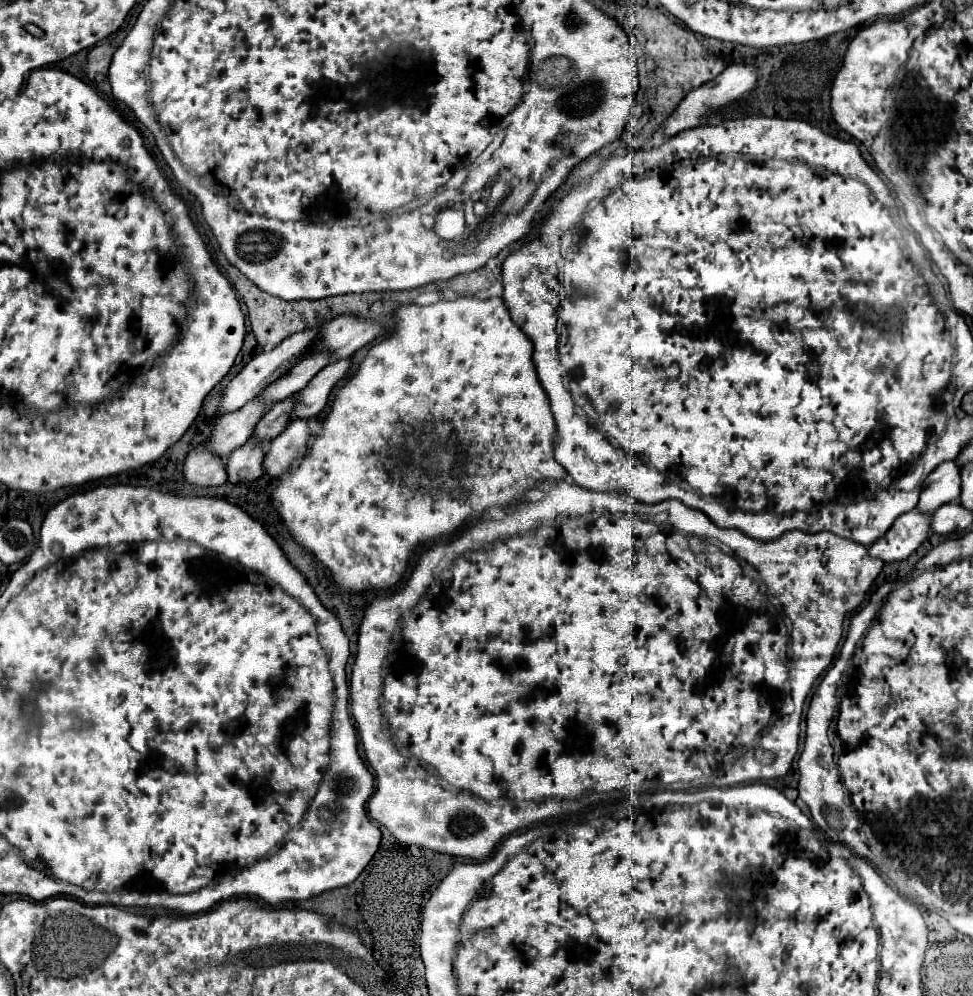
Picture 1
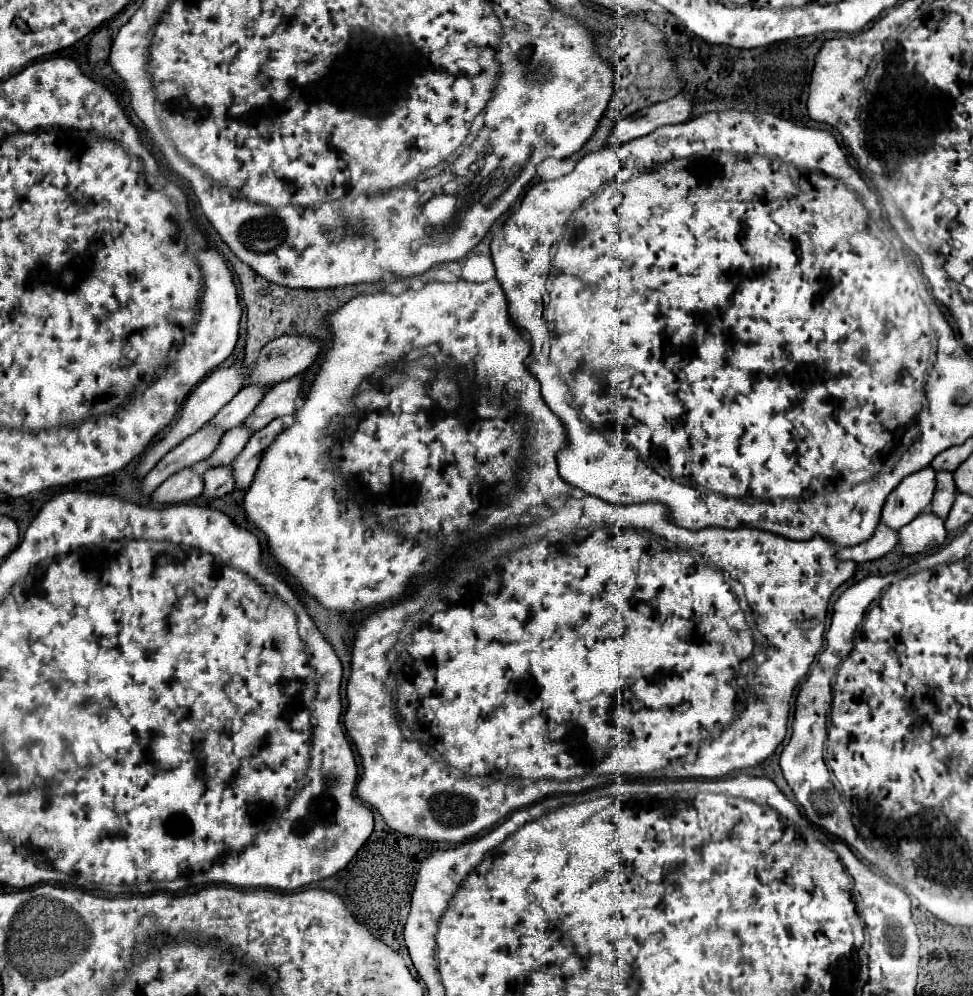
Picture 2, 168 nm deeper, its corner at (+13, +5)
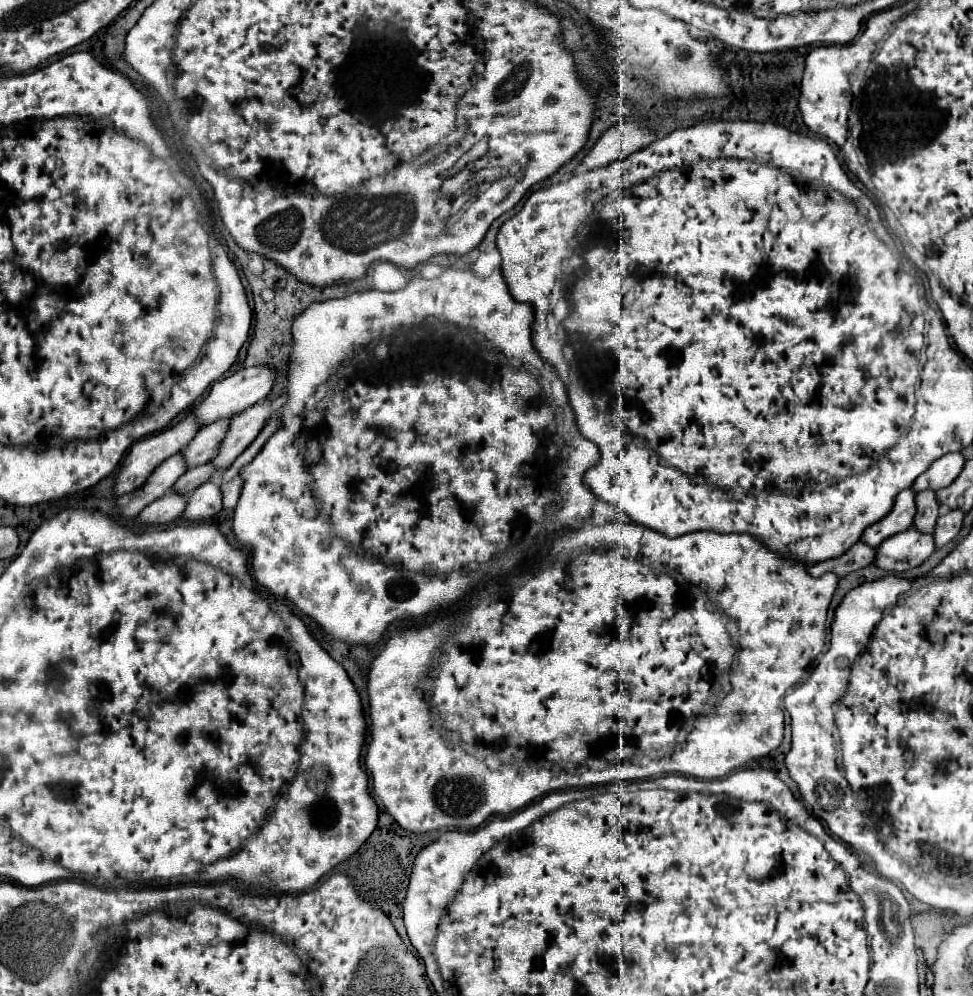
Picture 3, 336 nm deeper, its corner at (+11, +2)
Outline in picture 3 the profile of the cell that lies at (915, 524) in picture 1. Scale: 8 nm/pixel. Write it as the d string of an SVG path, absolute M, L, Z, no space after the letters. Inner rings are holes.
M858 542L846 554L832 558L832 560L824 560L822 564L814 564L808 570L812 576L822 576L826 572L836 572L838 576L846 576L858 568L870 566L874 562L874 556L876 556L876 548L872 548L864 542Z

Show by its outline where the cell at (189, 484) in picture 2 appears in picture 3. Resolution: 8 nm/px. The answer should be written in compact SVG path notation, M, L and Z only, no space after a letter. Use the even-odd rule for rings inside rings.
M168 492L162 498L154 500L152 504L148 504L144 508L144 512L140 512L140 524L170 524L174 522L178 516L182 516L184 508L186 508L186 494L178 494L178 492Z

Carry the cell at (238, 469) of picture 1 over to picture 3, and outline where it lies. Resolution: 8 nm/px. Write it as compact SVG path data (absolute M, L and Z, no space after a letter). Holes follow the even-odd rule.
M206 482L190 494L188 506L184 510L184 518L204 520L218 514L220 510L222 510L222 490L214 482Z

